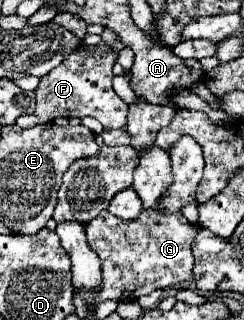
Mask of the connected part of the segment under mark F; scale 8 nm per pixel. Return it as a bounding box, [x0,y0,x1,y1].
[17,42,127,128]

